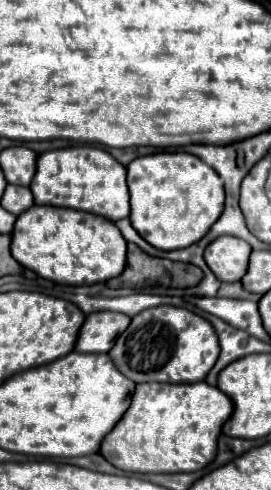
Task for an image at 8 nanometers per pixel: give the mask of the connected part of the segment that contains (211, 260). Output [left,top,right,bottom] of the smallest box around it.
[205,235,251,281]

